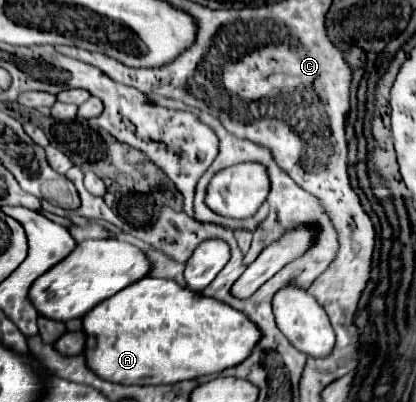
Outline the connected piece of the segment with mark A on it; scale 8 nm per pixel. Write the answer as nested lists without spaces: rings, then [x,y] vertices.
[[[143,277],[111,299],[101,301],[83,317],[85,363],[101,379],[121,385],[169,385],[185,379],[197,379],[209,373],[221,373],[233,363],[241,363],[261,337],[257,327],[239,315],[233,307],[217,303],[217,299],[189,291],[169,279]]]

